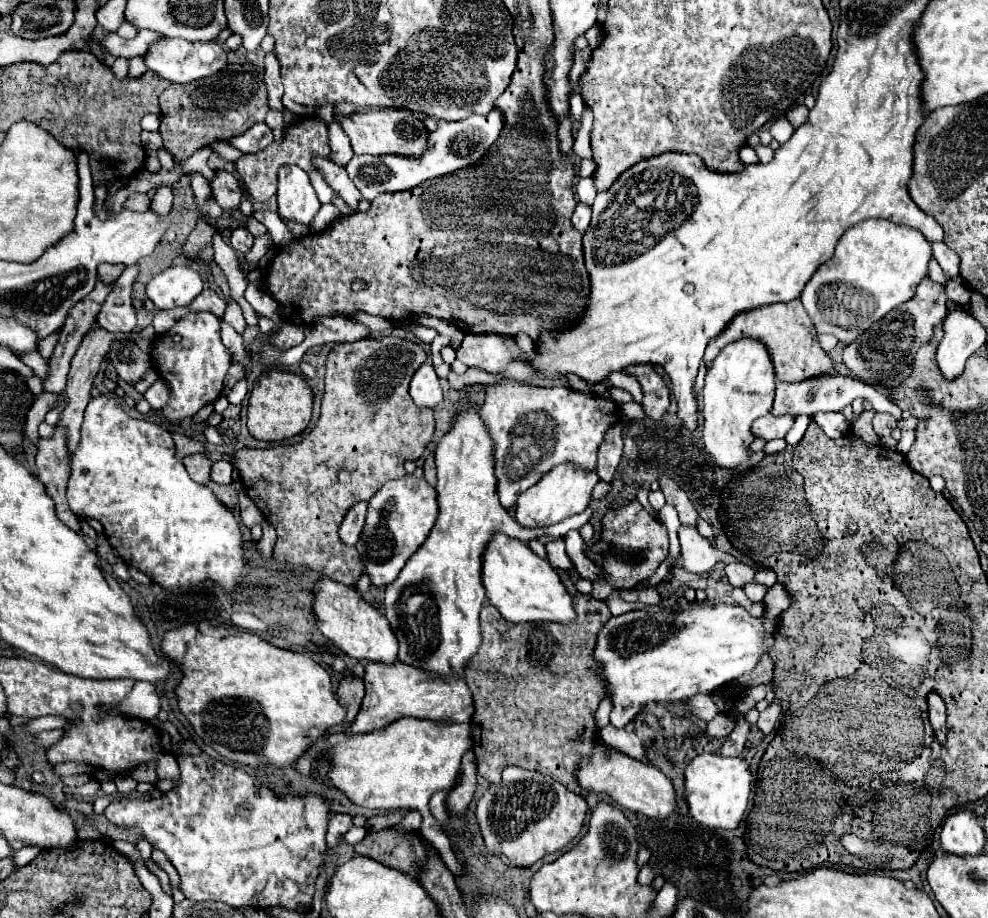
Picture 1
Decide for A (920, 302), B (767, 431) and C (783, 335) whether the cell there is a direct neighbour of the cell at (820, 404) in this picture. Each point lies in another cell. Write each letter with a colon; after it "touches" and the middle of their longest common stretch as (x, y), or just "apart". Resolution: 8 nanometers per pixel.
A: touches (868, 383)
B: touches (782, 415)
C: touches (806, 379)

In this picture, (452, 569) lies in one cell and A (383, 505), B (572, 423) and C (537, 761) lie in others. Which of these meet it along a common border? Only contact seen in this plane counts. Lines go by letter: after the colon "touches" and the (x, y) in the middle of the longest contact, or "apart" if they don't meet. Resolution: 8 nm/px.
A: touches (423, 541)
B: touches (492, 460)
C: touches (480, 642)

